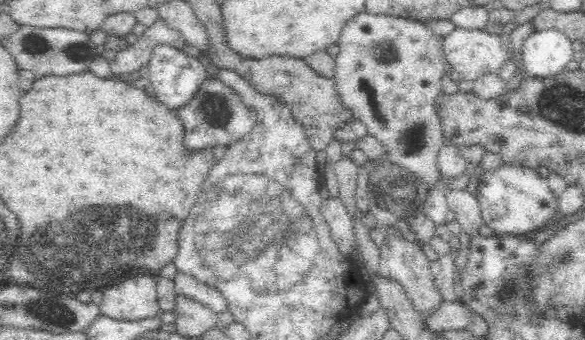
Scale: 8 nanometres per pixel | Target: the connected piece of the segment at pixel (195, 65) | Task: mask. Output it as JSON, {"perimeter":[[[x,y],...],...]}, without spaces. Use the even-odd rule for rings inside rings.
{"perimeter":[[[160,45],[154,48],[149,60],[149,79],[156,92],[156,98],[168,109],[176,110],[190,103],[202,82],[211,74],[204,68],[202,62],[194,56],[188,56],[183,50],[170,45]]]}

